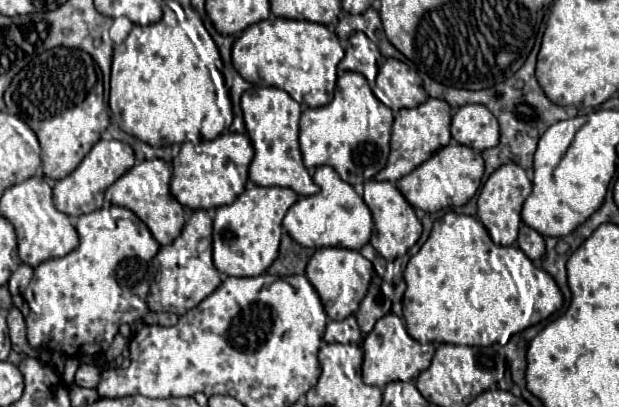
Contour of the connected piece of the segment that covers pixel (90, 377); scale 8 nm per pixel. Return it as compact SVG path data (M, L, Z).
M81 365L75 373L75 385L79 387L97 387L99 369L95 365Z

